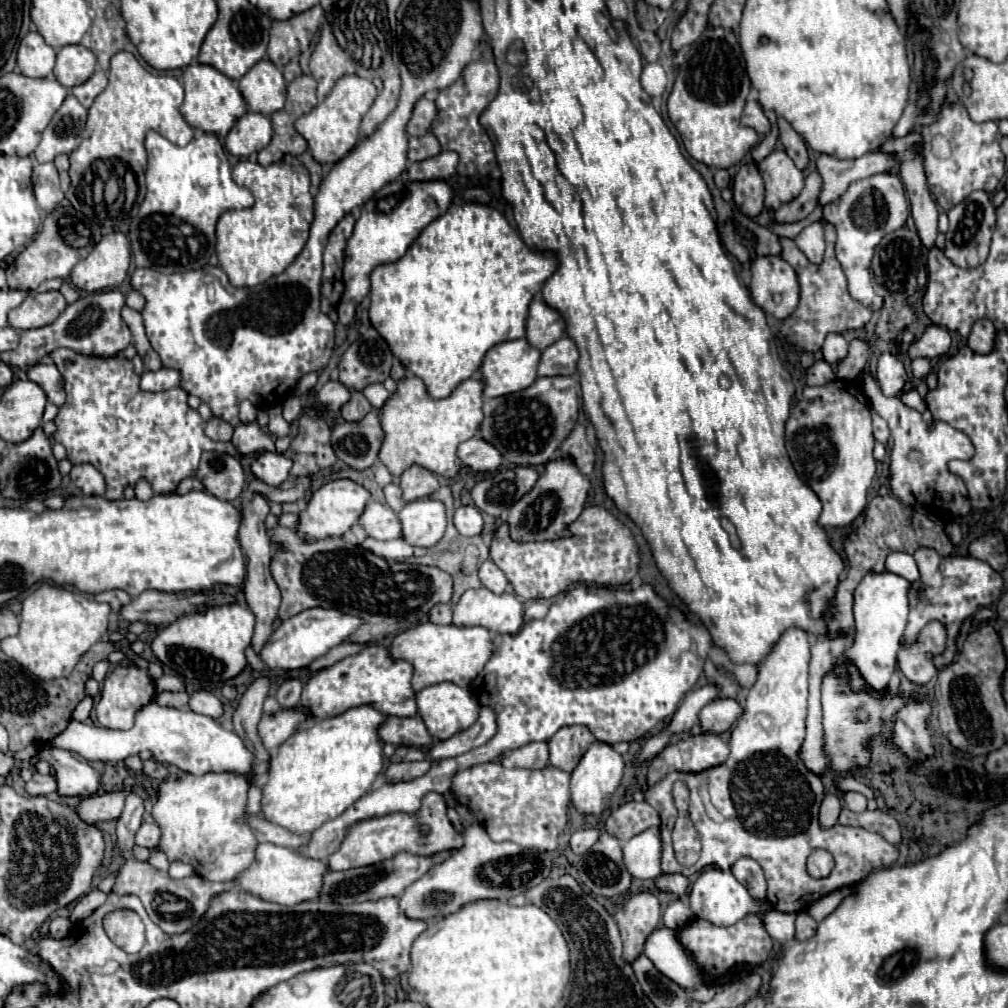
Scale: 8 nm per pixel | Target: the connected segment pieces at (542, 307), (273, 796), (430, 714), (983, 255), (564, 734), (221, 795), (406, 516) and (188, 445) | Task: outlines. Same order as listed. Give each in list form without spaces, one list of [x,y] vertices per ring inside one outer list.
[[[537,295],[531,301],[529,313],[527,313],[527,323],[525,323],[527,343],[543,351],[563,335],[565,335],[565,319],[555,309],[545,305],[545,301]]]
[[[355,707],[337,717],[329,717],[323,721],[315,721],[313,725],[295,731],[283,747],[269,759],[269,779],[265,783],[261,797],[261,813],[267,821],[285,827],[287,831],[295,831],[295,835],[313,833],[325,821],[339,817],[347,807],[351,807],[359,797],[363,797],[375,777],[383,769],[383,753],[381,741],[377,737],[377,727],[383,723],[385,715],[375,711],[373,707]]]
[[[437,683],[437,687],[425,687],[415,695],[417,713],[427,723],[437,739],[449,739],[459,731],[465,731],[479,717],[479,703],[471,697],[469,689],[455,683]]]
[[[973,191],[963,203],[949,209],[949,231],[945,235],[947,237],[945,255],[963,269],[979,267],[989,255],[993,229],[995,229],[995,207],[991,205],[989,195],[985,191]]]
[[[571,725],[571,727],[561,727],[551,739],[549,739],[549,763],[557,769],[563,769],[571,773],[587,747],[595,743],[597,739],[587,731],[587,727]]]
[[[183,773],[177,779],[163,779],[159,783],[157,801],[153,803],[153,819],[161,829],[159,849],[169,857],[169,861],[183,861],[193,865],[195,873],[207,881],[225,883],[239,875],[239,871],[247,869],[253,863],[253,851],[257,839],[249,825],[241,823],[245,813],[249,781],[243,775],[235,773],[207,773],[207,775],[191,775]]]
[[[429,497],[407,503],[399,511],[401,537],[413,547],[433,547],[445,533],[445,507]]]
[[[55,349],[51,353],[53,363],[63,373],[67,399],[61,405],[55,417],[55,441],[65,445],[67,459],[73,465],[91,463],[95,465],[107,479],[107,499],[121,499],[125,485],[135,485],[137,479],[145,479],[155,493],[171,493],[177,489],[179,481],[185,477],[193,477],[199,465],[199,457],[203,451],[223,451],[235,455],[235,447],[231,443],[211,441],[203,433],[205,421],[201,415],[187,405],[187,393],[177,387],[161,393],[145,393],[139,389],[139,375],[133,373],[133,363],[123,357],[85,357],[77,355],[71,349]]]

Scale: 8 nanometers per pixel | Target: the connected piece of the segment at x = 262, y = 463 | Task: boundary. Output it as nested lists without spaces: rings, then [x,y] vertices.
[[[261,453],[251,465],[251,471],[267,485],[281,485],[285,479],[289,479],[291,467],[293,461],[281,453]]]

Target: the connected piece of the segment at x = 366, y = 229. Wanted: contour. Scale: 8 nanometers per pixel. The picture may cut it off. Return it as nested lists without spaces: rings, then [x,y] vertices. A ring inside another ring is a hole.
[[[393,181],[379,189],[361,211],[361,217],[355,223],[355,231],[345,247],[345,293],[337,307],[339,321],[349,325],[355,319],[355,307],[359,301],[369,295],[369,275],[375,267],[393,263],[401,259],[419,233],[437,217],[441,217],[451,203],[451,187],[447,181]]]

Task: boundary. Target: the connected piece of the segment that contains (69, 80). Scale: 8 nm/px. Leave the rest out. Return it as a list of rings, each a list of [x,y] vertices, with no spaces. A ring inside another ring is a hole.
[[[65,45],[57,53],[55,63],[55,77],[63,87],[75,87],[79,83],[85,83],[91,73],[95,71],[97,57],[93,51],[89,51],[83,45]]]

